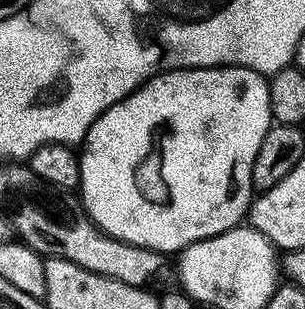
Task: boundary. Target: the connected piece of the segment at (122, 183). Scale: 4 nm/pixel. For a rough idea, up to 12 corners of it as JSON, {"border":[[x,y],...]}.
{"border":[[248,67],[160,71],[81,144],[111,239],[240,226],[273,125]]}

